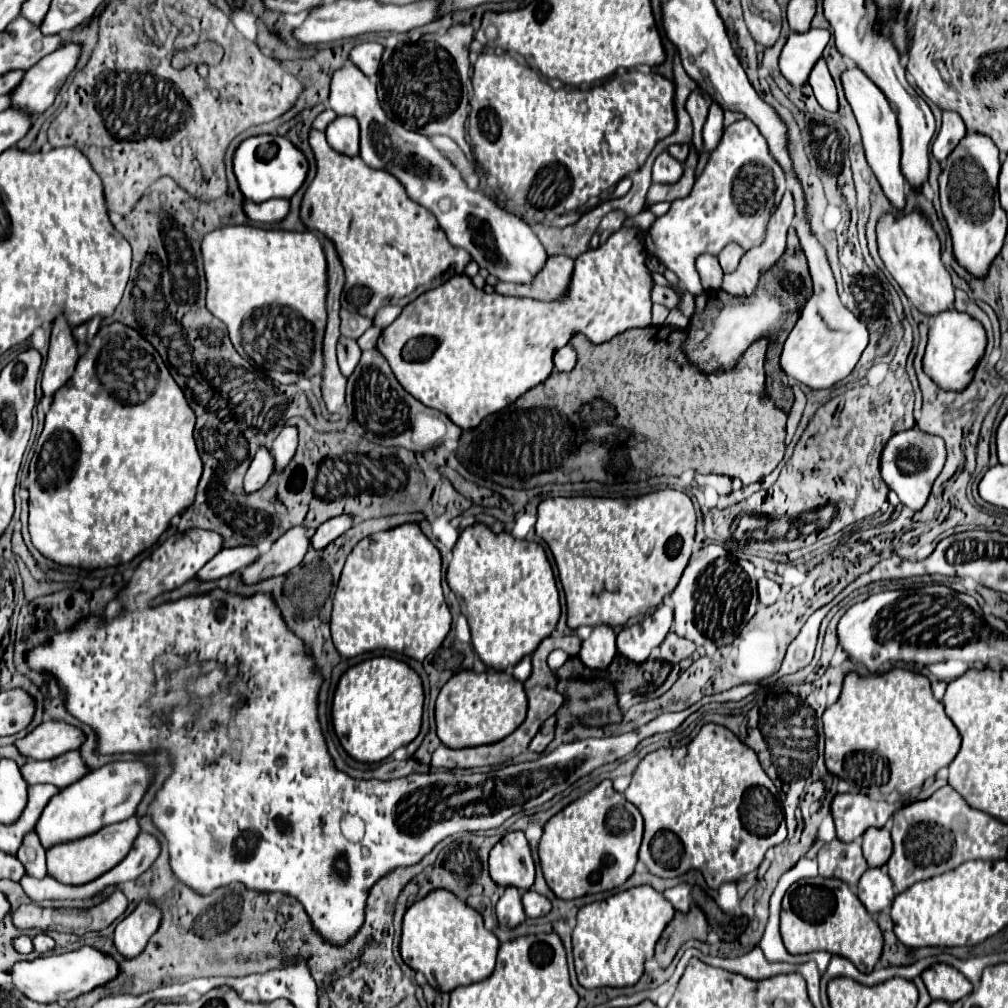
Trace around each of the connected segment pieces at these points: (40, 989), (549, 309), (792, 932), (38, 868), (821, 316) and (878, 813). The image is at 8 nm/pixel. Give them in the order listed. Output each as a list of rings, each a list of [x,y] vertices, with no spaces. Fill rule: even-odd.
[[[82,947],[78,951],[62,955],[42,955],[34,961],[18,961],[12,967],[10,975],[14,987],[18,987],[18,991],[24,993],[28,999],[36,1003],[56,1003],[56,1001],[72,1001],[78,995],[84,995],[86,991],[92,991],[94,987],[108,983],[114,975],[118,975],[118,965],[114,965],[112,957],[92,947]]]
[[[616,231],[604,245],[594,251],[586,251],[576,259],[568,291],[556,301],[486,293],[474,287],[470,277],[454,275],[440,287],[426,291],[426,295],[420,295],[416,301],[406,305],[398,319],[384,329],[378,339],[378,351],[388,359],[396,379],[410,395],[426,407],[446,413],[460,429],[476,427],[486,415],[502,411],[526,391],[544,383],[554,371],[554,353],[568,345],[576,333],[586,335],[592,343],[606,343],[632,327],[650,325],[652,279],[644,263],[644,253],[638,231]],[[422,337],[432,337],[436,347],[432,347],[432,351],[420,351],[414,347],[414,359],[404,359],[406,343]]]
[[[820,875],[796,881],[786,891],[782,901],[780,933],[790,953],[828,951],[850,959],[862,973],[870,973],[876,967],[884,945],[878,923],[870,917],[858,895],[852,893],[844,881],[826,879]]]
[[[34,831],[26,837],[26,841],[18,849],[18,855],[16,857],[26,867],[26,873],[28,875],[32,875],[36,879],[44,879],[48,875],[46,873],[46,851],[38,843],[38,835]]]
[[[798,181],[794,185],[792,193],[794,193],[794,199],[796,199],[796,213],[800,215],[800,221],[802,221],[798,225],[798,237],[802,241],[802,249],[804,249],[808,265],[810,265],[810,275],[812,275],[812,281],[814,281],[814,293],[808,299],[808,303],[804,305],[796,327],[792,329],[792,333],[788,335],[788,339],[784,343],[780,365],[786,371],[786,375],[794,377],[798,383],[808,385],[810,389],[828,389],[828,387],[836,385],[838,381],[846,379],[852,373],[852,369],[856,367],[862,351],[868,345],[868,329],[838,299],[836,283],[834,283],[830,265],[826,261],[824,249],[810,235],[808,221],[802,215],[804,193],[802,193],[802,187],[798,185]]]
[[[838,793],[832,799],[832,815],[836,823],[836,837],[850,843],[868,827],[884,827],[894,811],[900,809],[900,801],[886,803],[870,799],[864,793]]]

